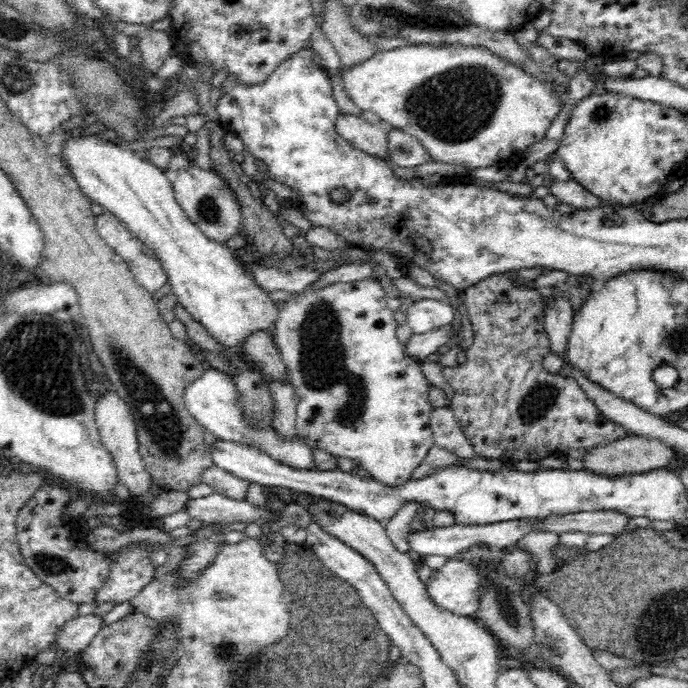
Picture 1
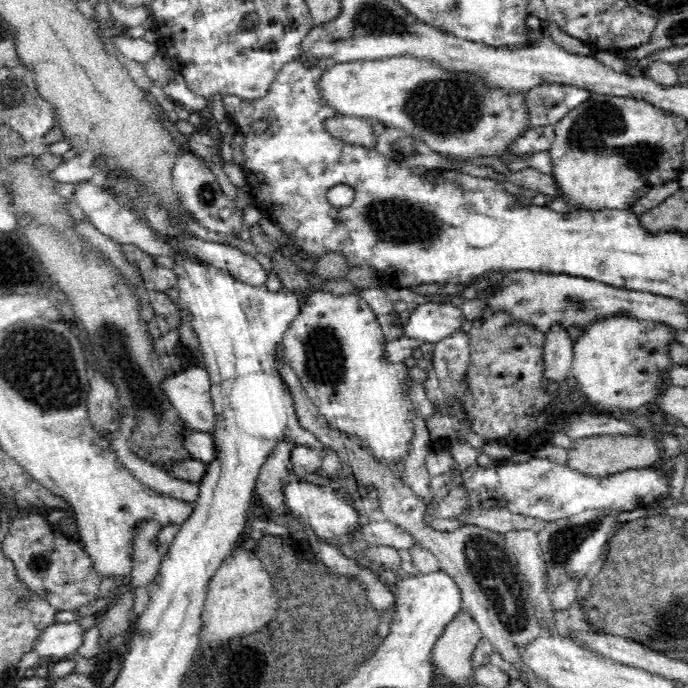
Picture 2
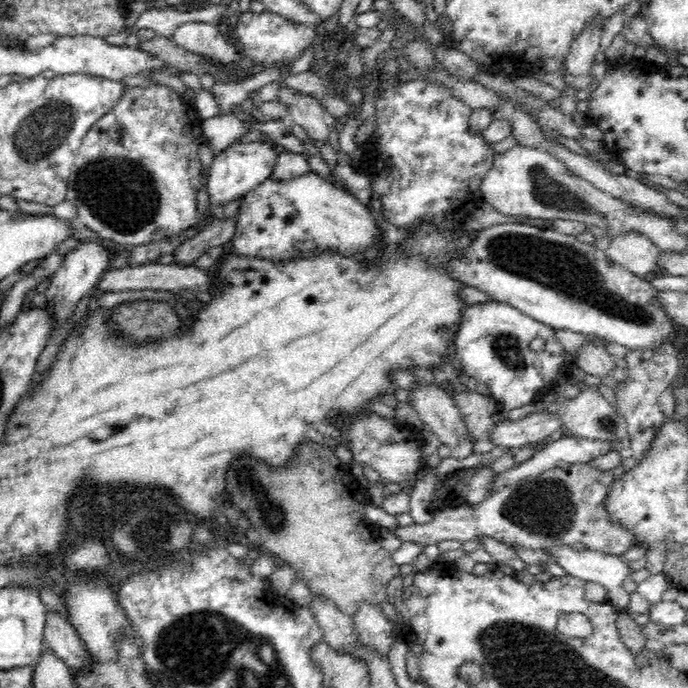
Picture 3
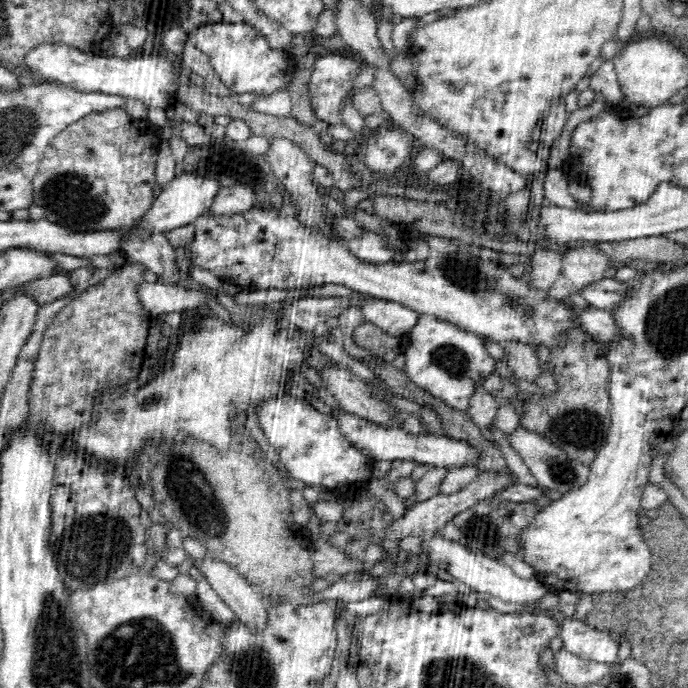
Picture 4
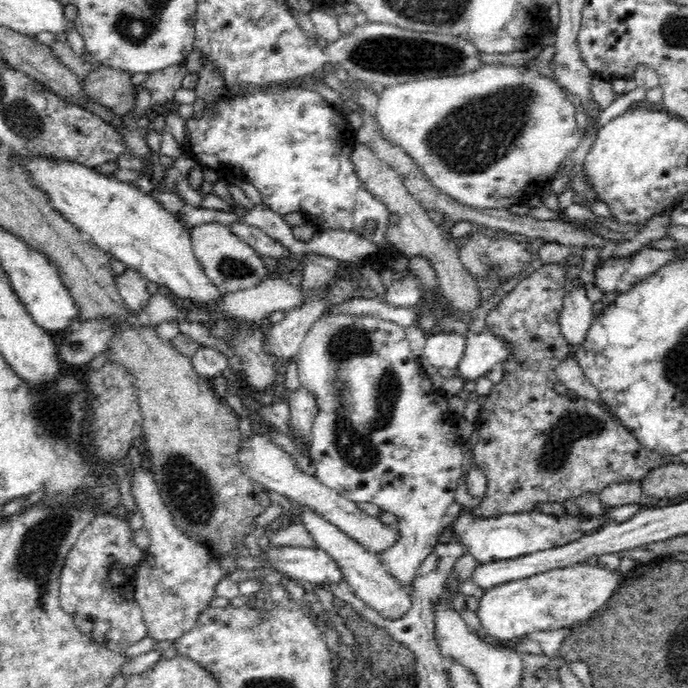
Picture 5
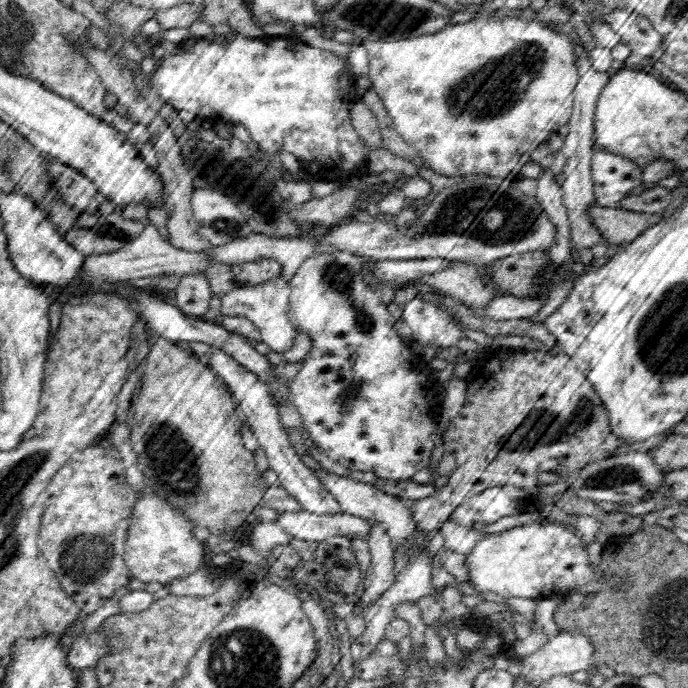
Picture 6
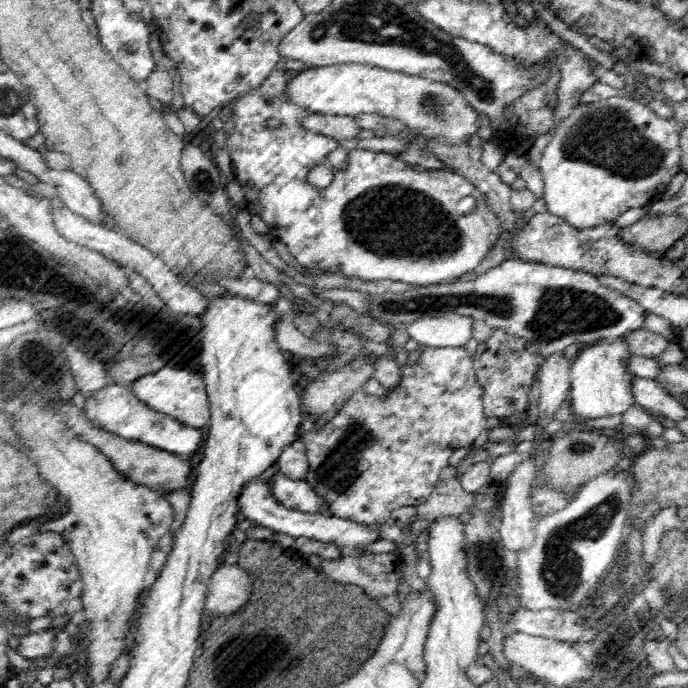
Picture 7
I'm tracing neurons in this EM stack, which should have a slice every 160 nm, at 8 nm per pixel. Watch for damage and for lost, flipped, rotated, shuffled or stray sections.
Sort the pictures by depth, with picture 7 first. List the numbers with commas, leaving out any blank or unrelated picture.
7, 2, 1, 5, 6, 4, 3

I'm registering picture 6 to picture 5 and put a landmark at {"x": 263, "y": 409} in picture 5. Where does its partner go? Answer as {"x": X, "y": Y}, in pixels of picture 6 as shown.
{"x": 243, "y": 364}

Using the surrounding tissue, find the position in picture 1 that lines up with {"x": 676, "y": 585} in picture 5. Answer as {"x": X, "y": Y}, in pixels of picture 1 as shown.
{"x": 647, "y": 559}

